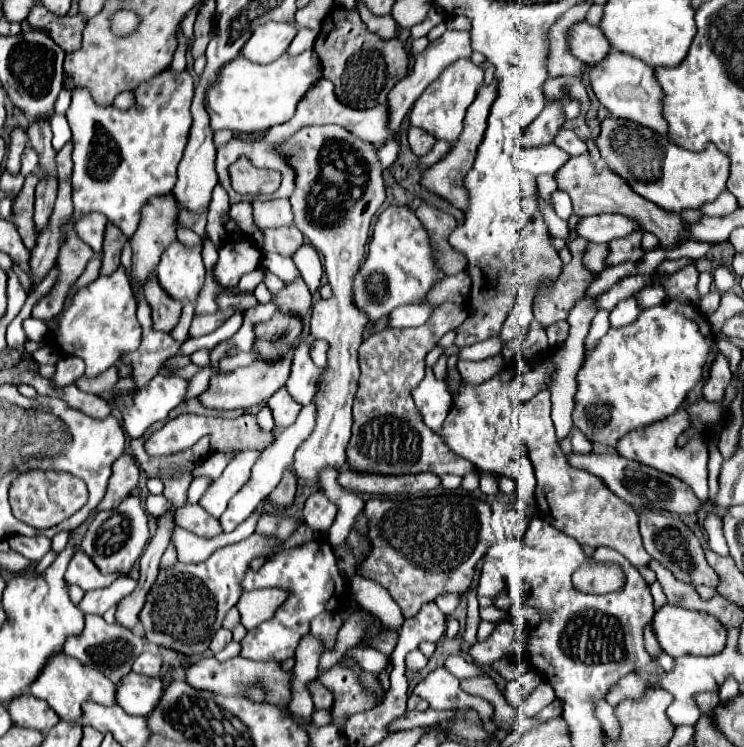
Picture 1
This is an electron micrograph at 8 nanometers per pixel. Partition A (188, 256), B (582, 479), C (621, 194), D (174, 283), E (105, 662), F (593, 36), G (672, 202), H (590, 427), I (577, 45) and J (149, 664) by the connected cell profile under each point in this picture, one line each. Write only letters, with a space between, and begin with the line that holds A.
A D
B
C
E
F I
G
H
J

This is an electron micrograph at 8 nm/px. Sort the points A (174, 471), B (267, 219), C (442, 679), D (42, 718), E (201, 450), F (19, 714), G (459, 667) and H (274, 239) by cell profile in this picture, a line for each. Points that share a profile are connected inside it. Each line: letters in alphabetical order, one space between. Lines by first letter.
A E
B
C
D F
G
H

